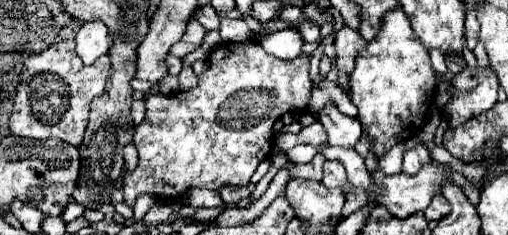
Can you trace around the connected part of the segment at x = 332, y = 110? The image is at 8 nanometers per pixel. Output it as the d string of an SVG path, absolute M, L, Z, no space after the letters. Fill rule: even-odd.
M329 101L319 113L317 119L323 123L325 131L329 133L329 145L341 145L353 149L361 137L361 123L359 119L351 119L343 115L333 101Z

